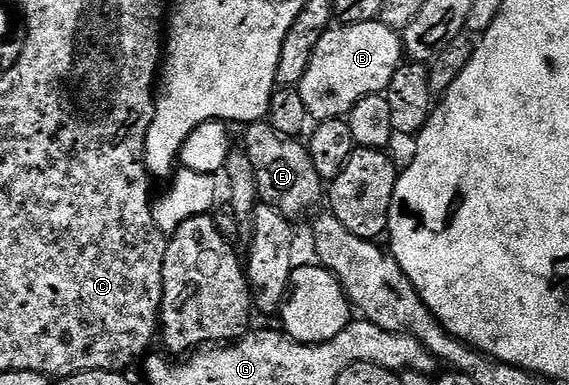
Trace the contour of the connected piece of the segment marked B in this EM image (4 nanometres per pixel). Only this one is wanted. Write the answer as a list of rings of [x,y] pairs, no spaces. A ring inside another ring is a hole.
[[[379,20],[329,28],[326,34],[322,34],[322,42],[318,42],[318,46],[314,49],[314,58],[310,58],[310,67],[306,69],[306,74],[298,85],[302,102],[306,102],[309,117],[316,122],[339,120],[347,117],[352,107],[362,98],[387,93],[390,78],[394,78],[405,56],[401,33],[390,30],[390,26],[381,24]]]

